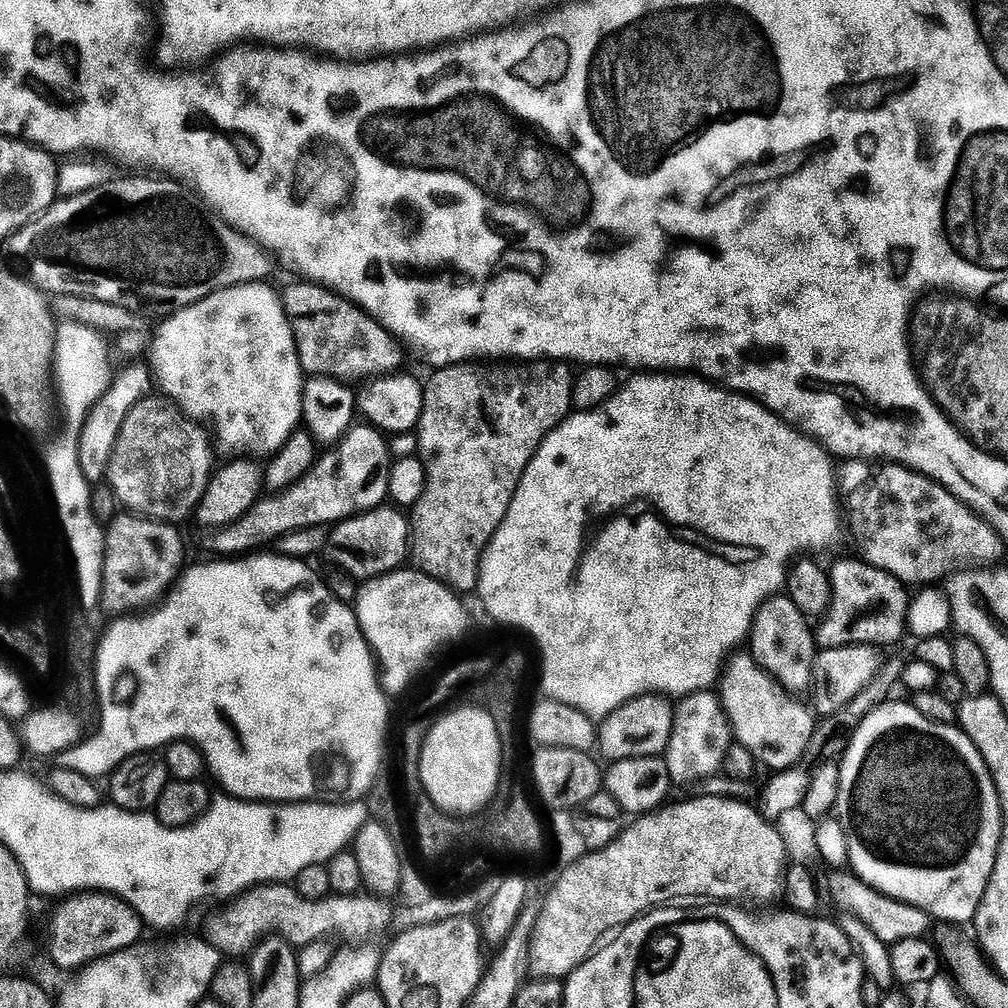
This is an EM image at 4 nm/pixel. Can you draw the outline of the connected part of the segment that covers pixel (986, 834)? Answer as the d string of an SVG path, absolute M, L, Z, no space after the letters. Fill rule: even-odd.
M887 702L878 705L854 729L851 736L852 741L849 742L848 749L844 752L844 760L841 759L839 761L840 789L838 790L838 802L834 809L842 829L845 830L846 843L849 846L848 863L851 871L859 876L861 880L866 881L871 888L876 888L882 894L886 894L895 900L906 902L910 906L918 906L918 910L925 912L933 921L946 920L950 923L947 925L950 926L960 926L956 924L971 925L976 919L976 911L982 902L982 894L986 894L986 886L994 874L994 862L998 858L998 850L1000 849L1000 835L1004 827L1006 827L1006 821L1002 818L1002 810L1000 809L998 790L990 778L990 770L986 766L982 754L978 754L974 742L970 742L970 738L956 724L939 724L936 721L931 721L930 718L924 717L908 702L906 704ZM888 796L890 798L898 796L900 804L898 806L896 804L894 806L886 806L886 798ZM898 818L900 818L900 872L878 872L880 860L872 858L874 856L872 854L872 846L880 848L878 844L888 840L888 836L884 836L884 834L888 834L890 824L886 824L886 822L898 822Z

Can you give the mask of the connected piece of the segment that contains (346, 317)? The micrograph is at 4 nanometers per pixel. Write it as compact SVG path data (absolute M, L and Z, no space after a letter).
M296 282L283 289L282 299L300 355L300 367L309 377L328 376L331 380L371 381L401 371L404 352L401 341L385 330L373 316L329 288L311 282Z

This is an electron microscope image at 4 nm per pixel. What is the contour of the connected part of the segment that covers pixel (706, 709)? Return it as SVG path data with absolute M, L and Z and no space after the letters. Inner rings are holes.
M712 690L691 692L675 705L672 717L674 724L666 759L673 785L696 784L699 780L710 779L715 772L719 773L724 767L726 754L734 743L732 725L724 713L719 695Z

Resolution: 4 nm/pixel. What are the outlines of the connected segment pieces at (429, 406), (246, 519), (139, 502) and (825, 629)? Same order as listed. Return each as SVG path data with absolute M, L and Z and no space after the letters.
M558 360L465 362L440 366L435 371L436 373L424 384L424 405L418 429L418 437L420 436L418 455L421 460L426 462L426 488L422 490L422 496L418 498L415 506L410 509L410 560L419 571L442 582L453 592L457 594L475 593L480 583L480 560L484 556L484 548L494 538L498 526L502 526L502 518L506 518L506 510L510 510L510 502L518 490L518 482L522 482L522 474L526 470L526 466L530 466L534 454L540 449L541 442L573 411L574 372L567 363Z
M353 426L348 433L341 438L339 444L317 459L314 467L310 469L302 479L290 486L284 492L265 495L256 501L256 505L242 518L238 518L233 524L227 524L224 528L217 528L211 533L212 548L215 555L220 558L240 558L245 554L255 553L263 544L271 545L281 536L297 532L303 528L319 528L321 526L335 526L341 520L349 520L352 516L358 516L361 512L369 512L371 508L381 507L388 500L388 479L394 463L394 456L388 453L388 444L385 433L371 426Z
M145 398L137 402L122 422L116 445L109 458L106 480L107 483L112 483L117 498L128 507L125 509L129 513L147 516L150 520L181 522L180 520L186 519L187 516L189 519L195 513L202 500L202 494L206 494L214 471L214 446L209 433L192 417L184 415L175 404L164 398L152 399Z
M863 558L856 560L840 560L833 568L830 568L832 578L832 601L827 612L824 613L815 629L816 643L821 649L845 648L855 644L896 644L908 632L908 605L910 592L906 585L891 572L883 572L868 564Z

